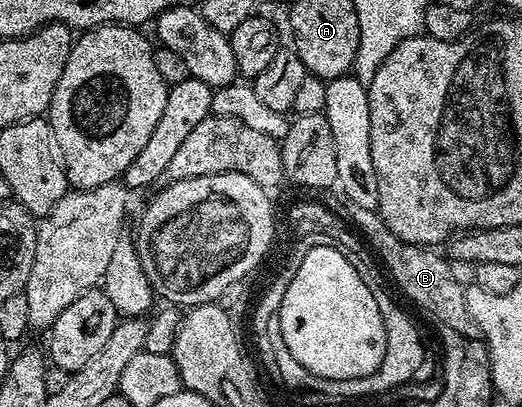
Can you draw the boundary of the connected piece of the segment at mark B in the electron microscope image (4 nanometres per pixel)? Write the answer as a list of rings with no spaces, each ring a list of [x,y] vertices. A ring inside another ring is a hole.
[[[350,204],[346,209],[348,214],[346,214],[346,217],[349,219],[350,225],[362,235],[370,249],[372,246],[379,253],[379,258],[387,265],[387,270],[391,273],[392,280],[399,285],[400,292],[413,305],[420,306],[429,317],[436,318],[440,327],[451,328],[454,332],[459,332],[461,336],[480,337],[479,329],[473,320],[473,316],[469,316],[464,283],[461,284],[455,279],[455,274],[451,271],[452,263],[442,253],[436,252],[431,248],[413,246],[410,242],[401,241],[383,223],[378,210],[361,208],[358,204]]]

